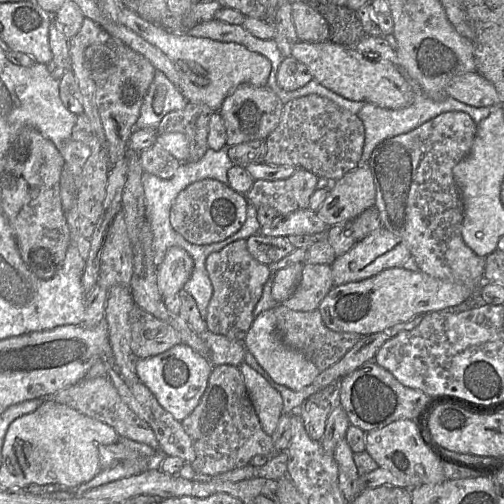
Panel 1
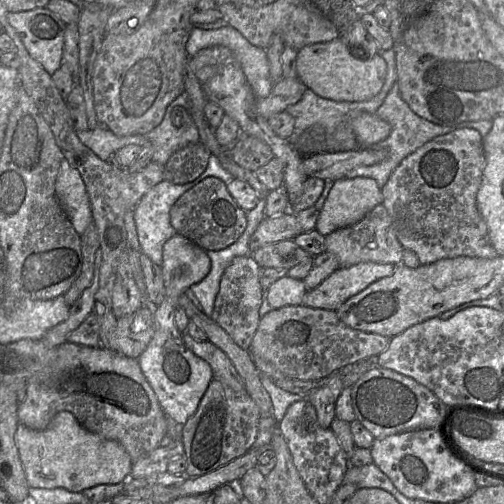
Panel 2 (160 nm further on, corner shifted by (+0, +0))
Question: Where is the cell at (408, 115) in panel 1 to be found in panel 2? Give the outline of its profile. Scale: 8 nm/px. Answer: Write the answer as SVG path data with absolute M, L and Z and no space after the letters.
M395 81L385 100L377 109L375 114L377 114L377 116L379 116L381 119L385 120L391 125L391 132L386 139L368 148L384 150L386 152L386 158L380 163L374 165L356 167L347 172L346 177L371 177L377 181L378 186L381 188L381 190L388 181L393 170L400 164L400 162L405 157L407 157L409 154L413 153L415 150L417 150L430 140L434 139L435 137L447 134L456 128L472 128L477 130L484 138L492 128L491 120L463 122L454 126L441 126L427 119L424 119L417 115L402 98L397 81Z

